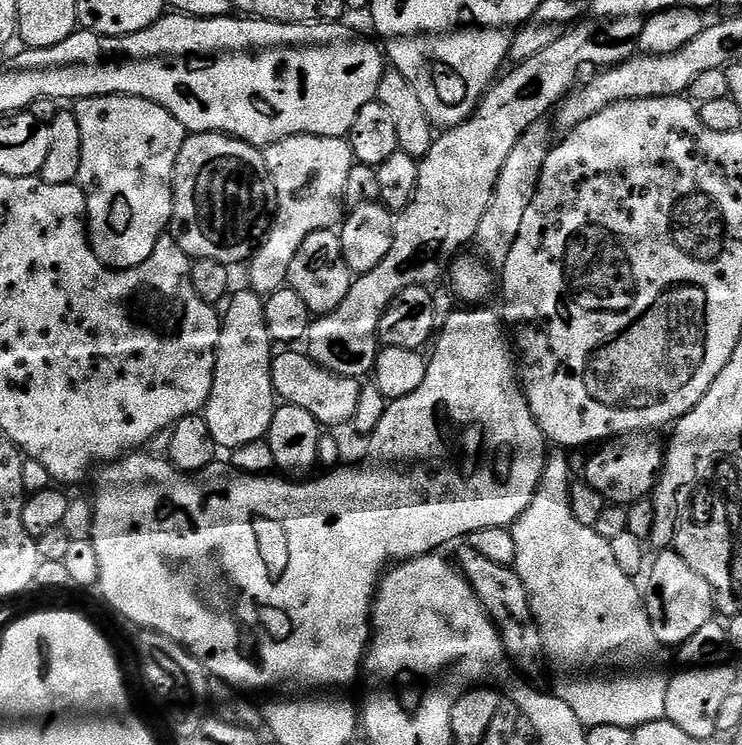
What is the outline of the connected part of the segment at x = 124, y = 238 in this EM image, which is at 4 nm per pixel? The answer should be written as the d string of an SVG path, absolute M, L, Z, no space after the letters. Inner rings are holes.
M91 96L75 101L74 111L82 130L82 166L78 181L88 198L86 227L96 257L107 268L133 268L150 254L172 223L172 176L186 133L182 122L161 104L137 96Z

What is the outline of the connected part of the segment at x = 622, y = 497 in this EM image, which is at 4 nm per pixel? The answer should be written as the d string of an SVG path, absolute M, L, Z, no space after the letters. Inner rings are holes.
M648 434L617 436L597 447L584 468L588 484L596 492L605 496L605 501L613 504L630 505L645 499L655 489L664 467L665 449Z

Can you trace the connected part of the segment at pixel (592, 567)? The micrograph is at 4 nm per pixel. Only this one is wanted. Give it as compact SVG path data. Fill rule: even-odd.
M564 450L552 451L547 453L544 461L542 478L540 479L536 496L523 514L513 522L511 530L514 538L514 550L516 551L514 567L518 578L522 578L522 582L526 586L526 594L530 598L532 613L538 622L540 633L542 634L544 655L548 658L551 675L553 677L556 675L555 695L559 696L562 702L566 702L566 706L570 706L570 710L574 710L574 714L578 714L578 718L584 724L585 729L590 729L594 726L622 726L623 728L634 729L646 722L662 720L666 710L666 686L670 676L669 673L664 673L664 660L660 657L662 645L660 639L654 634L654 626L650 626L650 618L644 605L641 589L638 587L638 584L636 588L637 581L633 577L628 576L626 570L622 570L622 566L618 566L618 561L614 559L614 550L610 541L602 538L602 534L598 534L591 523L583 524L576 517L576 512L572 509L572 492L568 489L572 484L572 464L568 461L569 453Z

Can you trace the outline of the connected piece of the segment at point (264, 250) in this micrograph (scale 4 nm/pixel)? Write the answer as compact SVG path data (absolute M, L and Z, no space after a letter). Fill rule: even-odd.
M287 136L282 142L274 142L263 149L266 166L274 178L276 191L276 210L272 226L267 236L260 241L250 257L248 280L251 291L261 294L276 292L288 283L290 262L294 262L294 254L298 254L298 246L310 238L318 230L335 229L341 223L345 211L344 191L346 178L350 178L350 170L354 163L352 145L347 139L339 136Z

